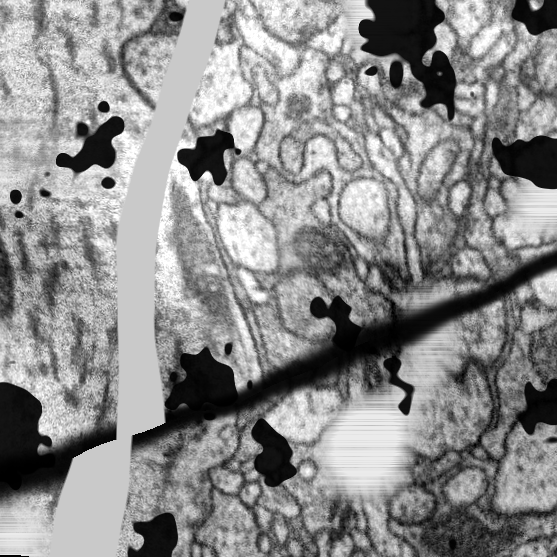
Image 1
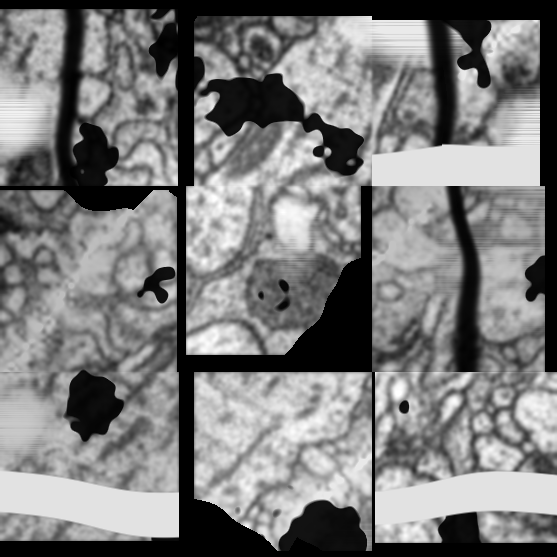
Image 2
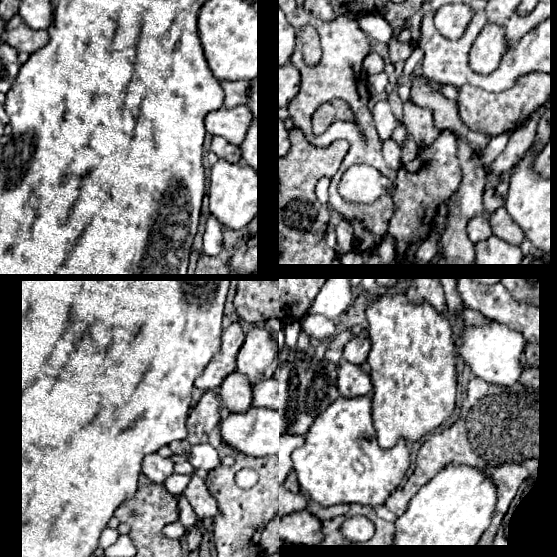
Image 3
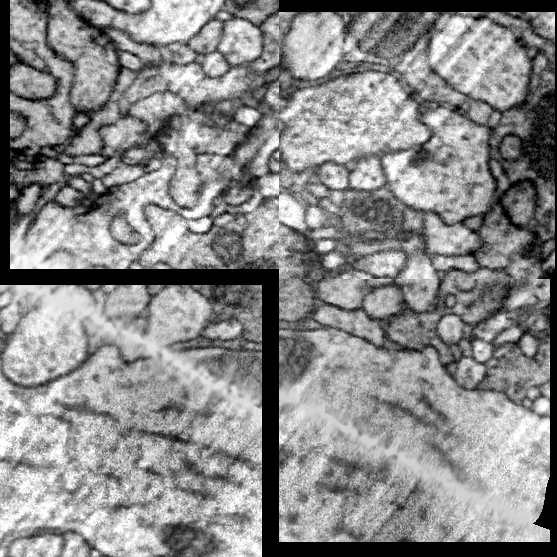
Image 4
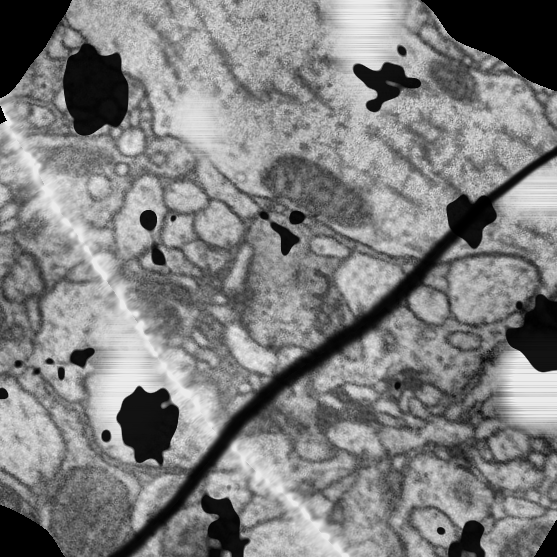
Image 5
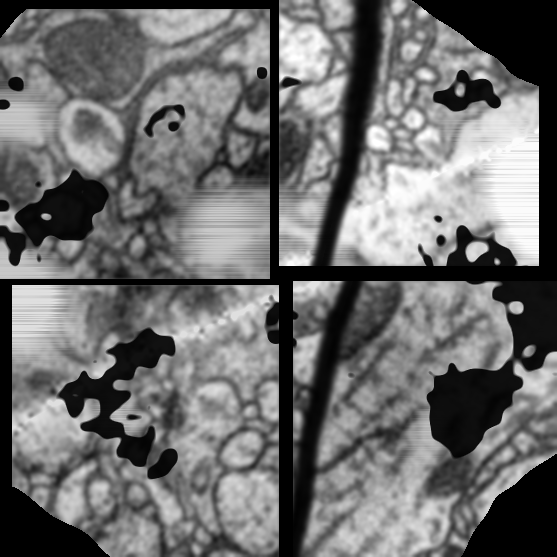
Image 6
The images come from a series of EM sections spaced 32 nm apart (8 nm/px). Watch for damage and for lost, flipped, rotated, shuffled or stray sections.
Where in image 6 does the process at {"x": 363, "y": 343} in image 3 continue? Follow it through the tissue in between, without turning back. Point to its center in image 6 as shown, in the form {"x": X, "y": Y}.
{"x": 216, "y": 180}

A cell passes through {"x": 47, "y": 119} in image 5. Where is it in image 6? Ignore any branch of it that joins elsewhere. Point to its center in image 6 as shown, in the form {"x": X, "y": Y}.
{"x": 410, "y": 48}

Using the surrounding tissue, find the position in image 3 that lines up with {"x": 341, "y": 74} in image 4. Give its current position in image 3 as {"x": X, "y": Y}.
{"x": 458, "y": 372}

